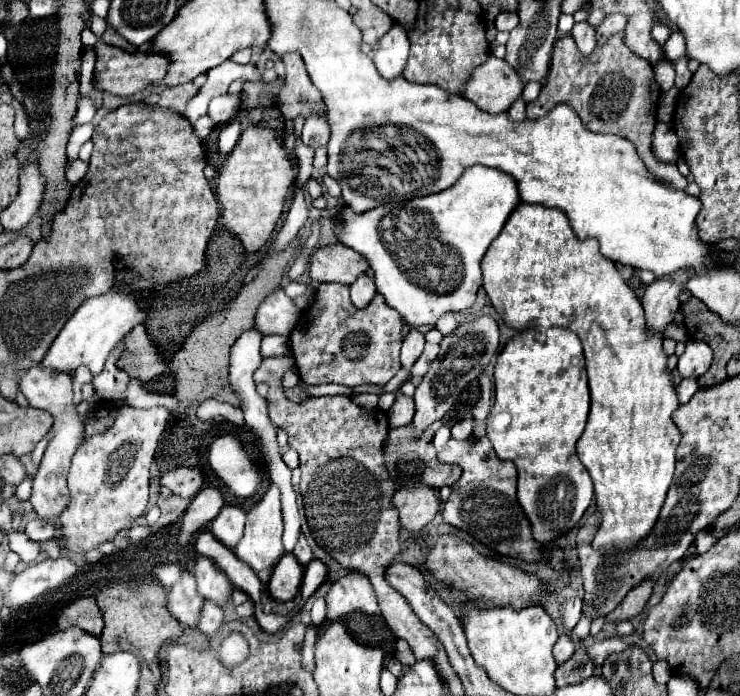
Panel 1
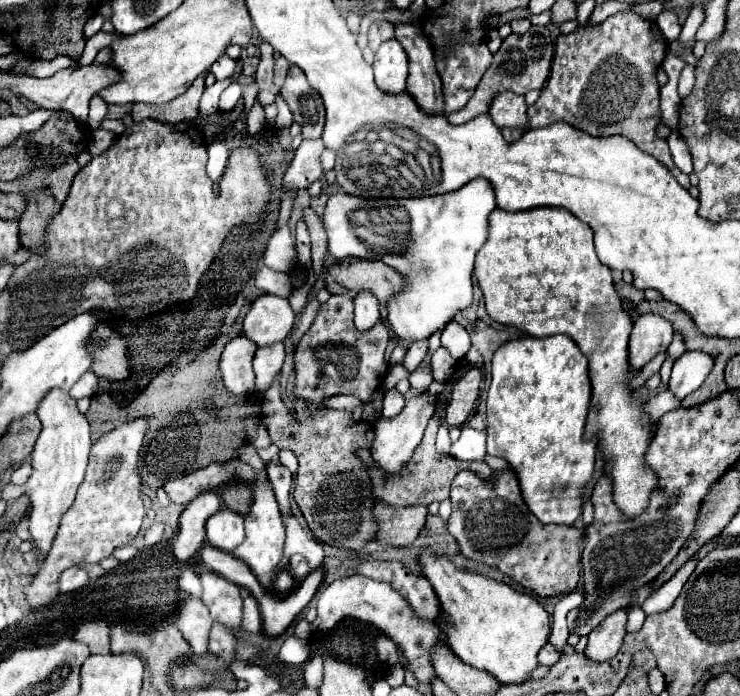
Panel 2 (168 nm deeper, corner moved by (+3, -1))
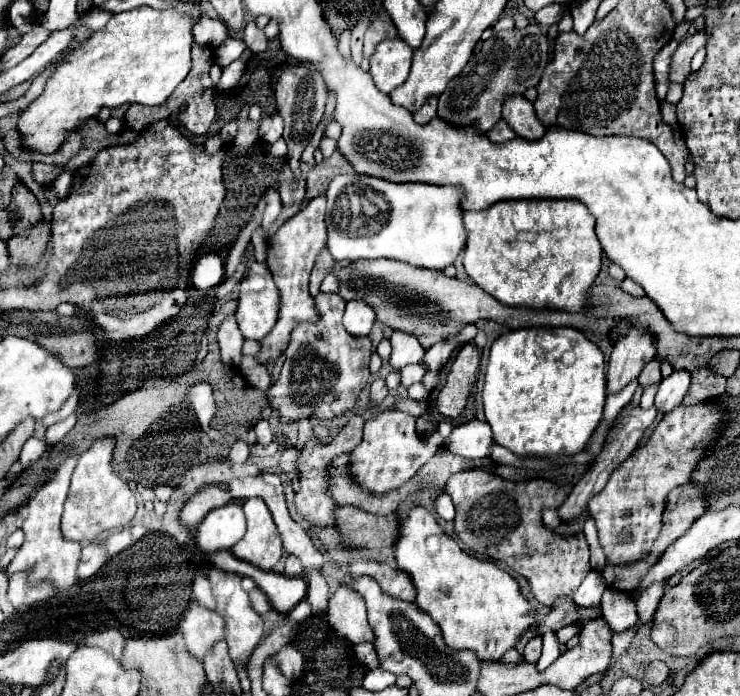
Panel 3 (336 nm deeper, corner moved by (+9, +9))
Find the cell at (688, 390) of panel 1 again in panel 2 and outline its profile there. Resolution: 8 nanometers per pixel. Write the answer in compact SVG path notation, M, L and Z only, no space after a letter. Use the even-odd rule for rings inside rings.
M667 388L661 390L661 392L657 392L653 398L649 398L649 400L643 404L645 416L651 420L651 424L657 424L659 418L661 418L665 412L675 410L675 408L679 408L679 406L681 406L681 402L679 402Z

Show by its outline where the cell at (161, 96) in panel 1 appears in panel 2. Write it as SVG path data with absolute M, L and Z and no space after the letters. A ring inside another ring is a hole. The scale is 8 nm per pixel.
M205 74L199 76L183 96L171 100L169 104L163 104L163 106L133 104L133 110L131 110L133 122L141 122L141 120L147 120L147 118L157 120L157 122L165 122L165 124L195 120L197 114L199 114L199 100L201 100L201 94L205 90L203 80L205 80Z

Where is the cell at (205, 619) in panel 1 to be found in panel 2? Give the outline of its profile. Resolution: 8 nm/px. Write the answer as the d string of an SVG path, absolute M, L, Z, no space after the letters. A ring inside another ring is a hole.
M215 624L211 630L211 640L209 640L209 652L223 658L225 662L231 662L235 658L235 634L223 628L221 624Z

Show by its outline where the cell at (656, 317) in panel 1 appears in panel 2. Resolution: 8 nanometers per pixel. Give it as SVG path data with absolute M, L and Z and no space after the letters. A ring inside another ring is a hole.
M643 314L629 338L629 370L639 372L651 358L667 350L673 340L671 324L655 314Z

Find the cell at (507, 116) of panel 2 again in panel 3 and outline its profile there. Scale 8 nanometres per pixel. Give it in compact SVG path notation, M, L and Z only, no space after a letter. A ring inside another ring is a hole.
M507 96L503 104L503 120L515 130L517 136L527 140L537 140L543 136L545 126L537 120L533 104L523 96Z

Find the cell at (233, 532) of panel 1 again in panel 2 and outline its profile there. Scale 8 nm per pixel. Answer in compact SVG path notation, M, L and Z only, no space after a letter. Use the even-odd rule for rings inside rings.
M223 508L207 520L207 542L223 552L233 552L245 540L243 516Z

